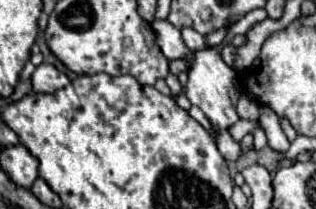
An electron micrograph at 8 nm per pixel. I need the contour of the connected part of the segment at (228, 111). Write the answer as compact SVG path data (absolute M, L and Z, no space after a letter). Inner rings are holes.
M222 44L218 46L206 46L202 50L192 52L194 58L188 62L188 84L186 84L186 96L188 100L198 106L208 120L212 122L216 134L218 134L218 150L226 160L238 160L240 156L240 144L232 140L228 134L228 126L238 122L236 114L236 102L240 98L238 90L238 80L236 80L236 70L232 70L224 60L222 60Z

